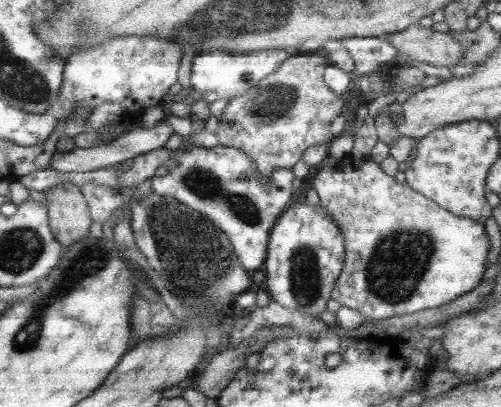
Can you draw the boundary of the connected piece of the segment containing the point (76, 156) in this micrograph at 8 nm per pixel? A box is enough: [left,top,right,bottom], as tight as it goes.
[51,121,175,173]

